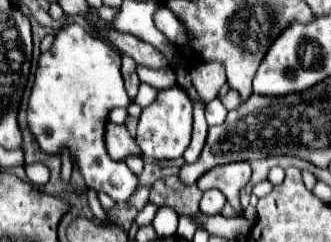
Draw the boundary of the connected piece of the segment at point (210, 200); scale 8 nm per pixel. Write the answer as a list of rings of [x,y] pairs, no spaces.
[[[208,190],[204,192],[202,196],[202,202],[200,202],[200,212],[202,214],[208,214],[208,216],[214,216],[222,210],[222,206],[226,204],[226,198],[222,196],[220,190]]]

